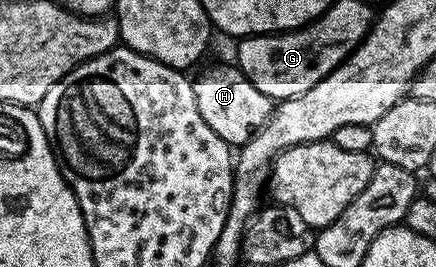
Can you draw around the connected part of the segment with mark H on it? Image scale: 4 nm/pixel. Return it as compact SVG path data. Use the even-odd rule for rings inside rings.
M219 64L208 72L203 72L199 77L194 77L195 97L197 98L197 110L201 110L201 118L226 144L242 146L255 137L265 126L265 122L271 117L273 101L270 96L261 94L253 82L249 82L247 75L238 68L227 64Z

